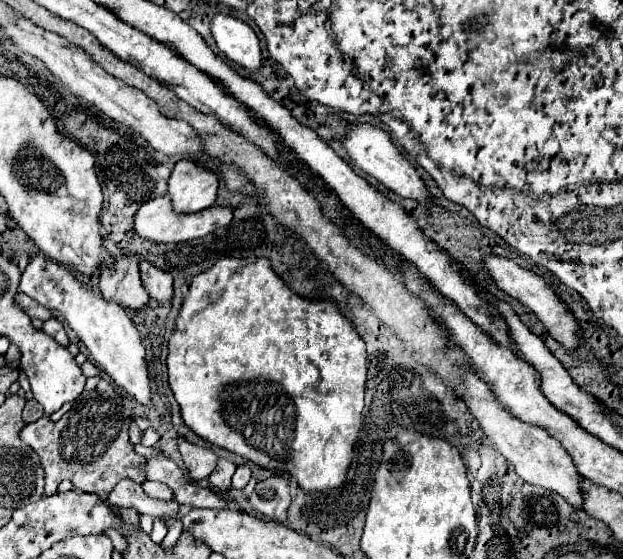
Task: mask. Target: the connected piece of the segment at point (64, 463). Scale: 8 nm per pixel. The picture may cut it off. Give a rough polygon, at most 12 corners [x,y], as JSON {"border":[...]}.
{"border":[[84,391],[28,423],[44,497],[60,481],[106,501],[144,481],[128,423],[134,399]]}

